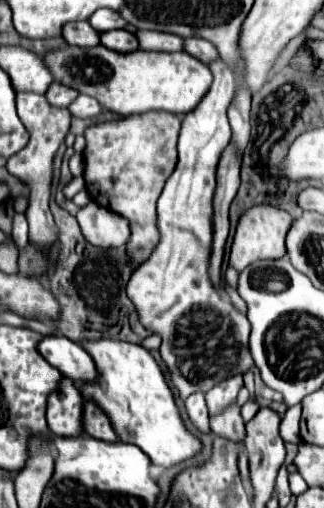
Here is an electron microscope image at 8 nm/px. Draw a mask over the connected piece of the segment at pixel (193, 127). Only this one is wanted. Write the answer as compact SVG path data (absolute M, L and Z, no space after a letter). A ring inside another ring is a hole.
M215 60L215 64L207 64L209 70L213 72L213 84L209 88L209 92L203 96L203 100L197 104L195 110L187 112L183 116L183 124L181 124L181 134L179 134L179 164L175 168L175 172L171 174L171 178L167 180L165 188L163 188L163 194L159 196L157 200L157 226L159 226L159 232L161 232L161 242L157 244L155 252L149 256L147 262L143 262L131 276L131 280L127 282L127 296L129 300L135 304L135 310L137 310L137 316L139 316L139 322L151 332L151 334L159 334L161 336L161 358L171 374L171 382L175 386L175 390L179 392L179 398L185 400L187 396L191 396L193 392L209 392L215 384L227 380L227 376L237 376L237 374L245 374L253 368L253 358L251 358L251 352L249 352L249 320L245 314L241 314L229 300L227 296L215 288L209 280L209 254L211 254L211 200L213 200L213 194L215 194L215 168L217 168L217 162L219 162L219 156L223 154L223 148L229 144L231 140L231 128L229 128L229 120L227 120L227 108L231 104L231 100L235 98L235 92L239 90L239 84L237 84L237 76L235 72L231 72L231 68L227 68L227 64L223 64L223 60Z

